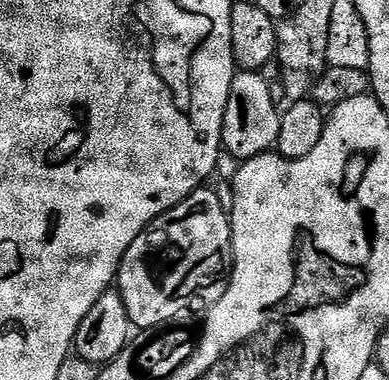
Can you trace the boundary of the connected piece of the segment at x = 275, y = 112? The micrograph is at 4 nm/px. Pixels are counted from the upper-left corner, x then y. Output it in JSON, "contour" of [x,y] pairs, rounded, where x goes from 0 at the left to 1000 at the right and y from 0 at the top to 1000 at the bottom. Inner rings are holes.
{"contour":[[[604,187],[596,237],[586,247],[571,334],[571,387],[614,426],[692,403],[715,376],[725,308],[720,284],[704,276],[694,221],[679,203],[681,197],[658,189]]]}

